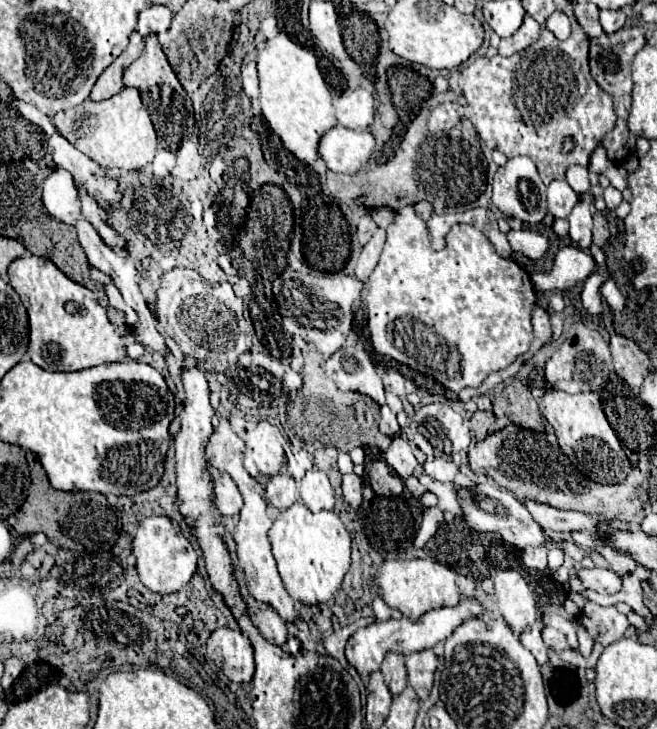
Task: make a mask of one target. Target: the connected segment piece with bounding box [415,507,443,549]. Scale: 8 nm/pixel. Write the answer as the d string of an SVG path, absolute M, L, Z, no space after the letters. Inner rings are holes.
M439 507L425 509L423 521L421 521L421 527L419 527L419 533L415 537L415 547L421 549L435 535L435 531L439 529L441 523L443 523L443 511Z

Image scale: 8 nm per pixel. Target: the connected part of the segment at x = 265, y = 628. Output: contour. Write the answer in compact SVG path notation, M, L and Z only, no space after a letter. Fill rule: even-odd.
M263 609L263 611L257 611L251 621L255 623L255 627L259 629L259 633L273 645L283 645L287 641L287 625L285 621L271 609Z

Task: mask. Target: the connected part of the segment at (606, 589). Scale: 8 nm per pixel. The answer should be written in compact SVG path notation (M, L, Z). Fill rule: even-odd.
M579 569L579 579L587 589L593 589L601 595L615 595L623 587L623 581L609 569Z

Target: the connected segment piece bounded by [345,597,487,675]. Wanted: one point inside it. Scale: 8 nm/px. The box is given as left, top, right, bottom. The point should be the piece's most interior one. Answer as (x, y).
(365, 650)

